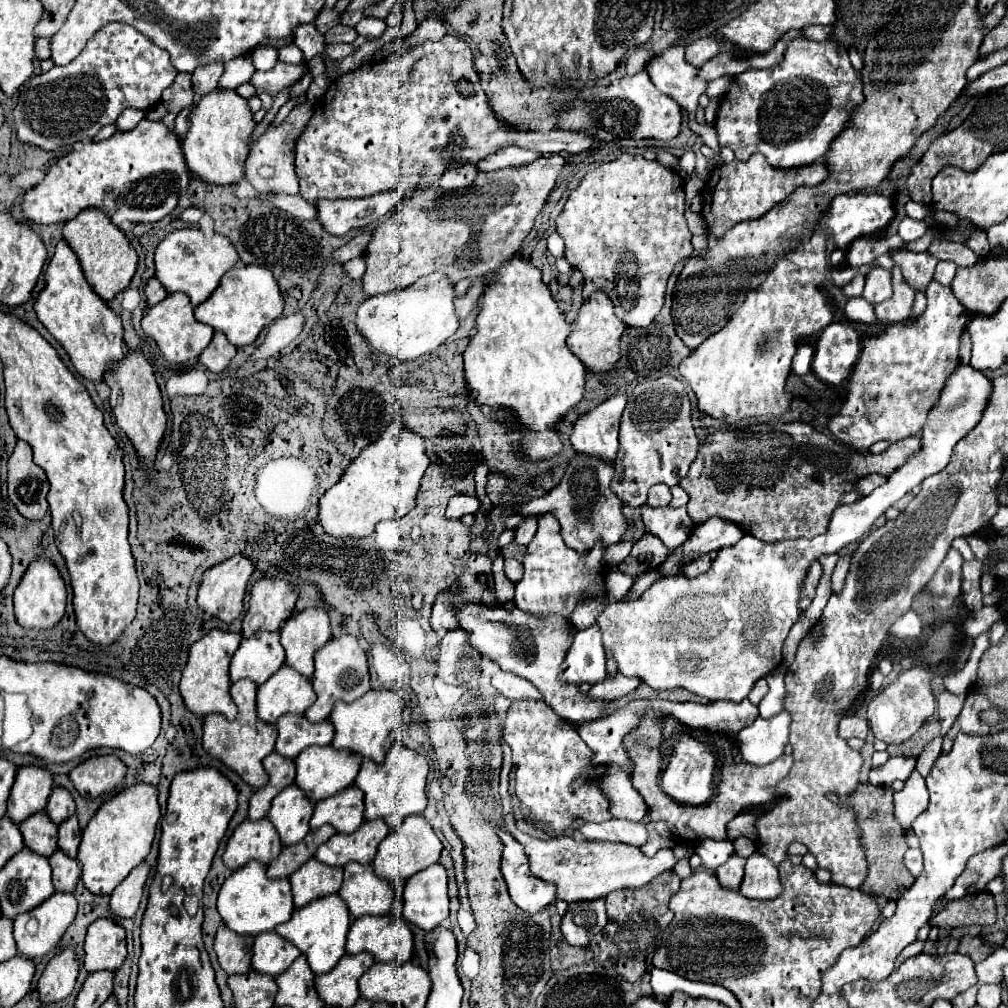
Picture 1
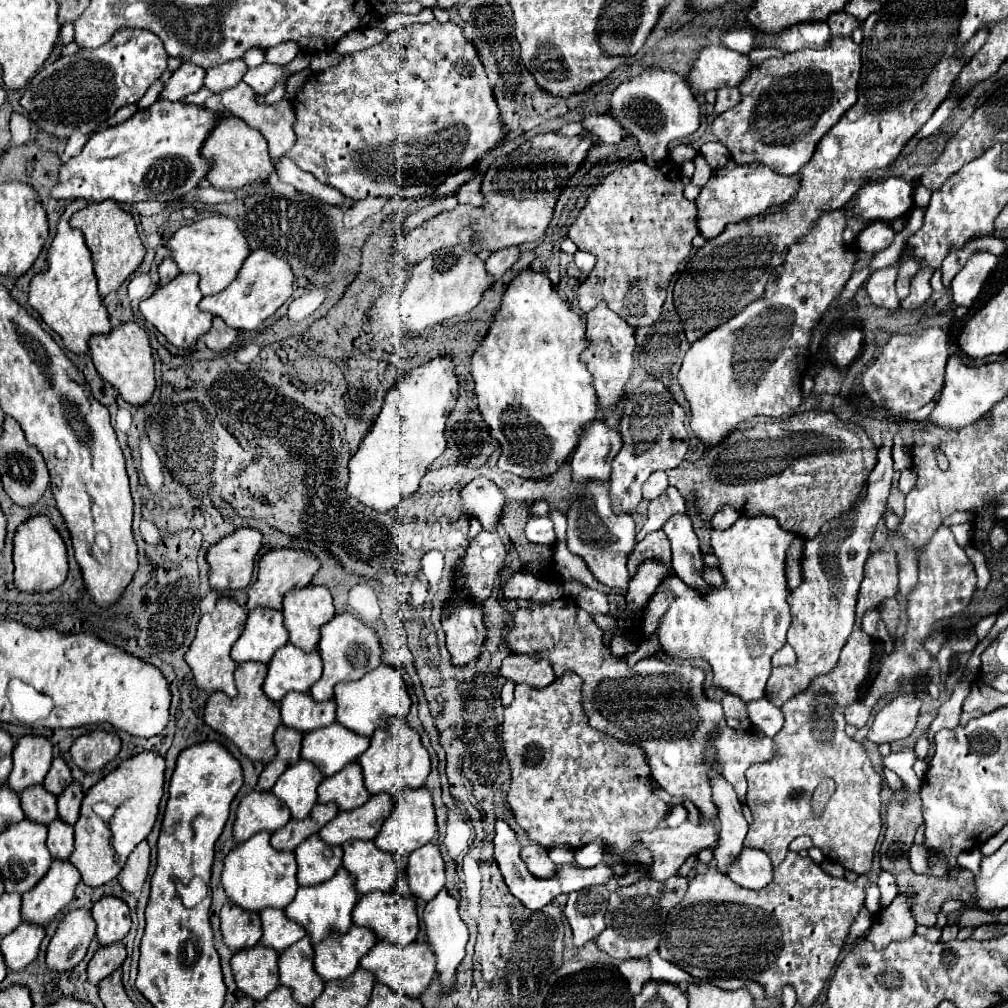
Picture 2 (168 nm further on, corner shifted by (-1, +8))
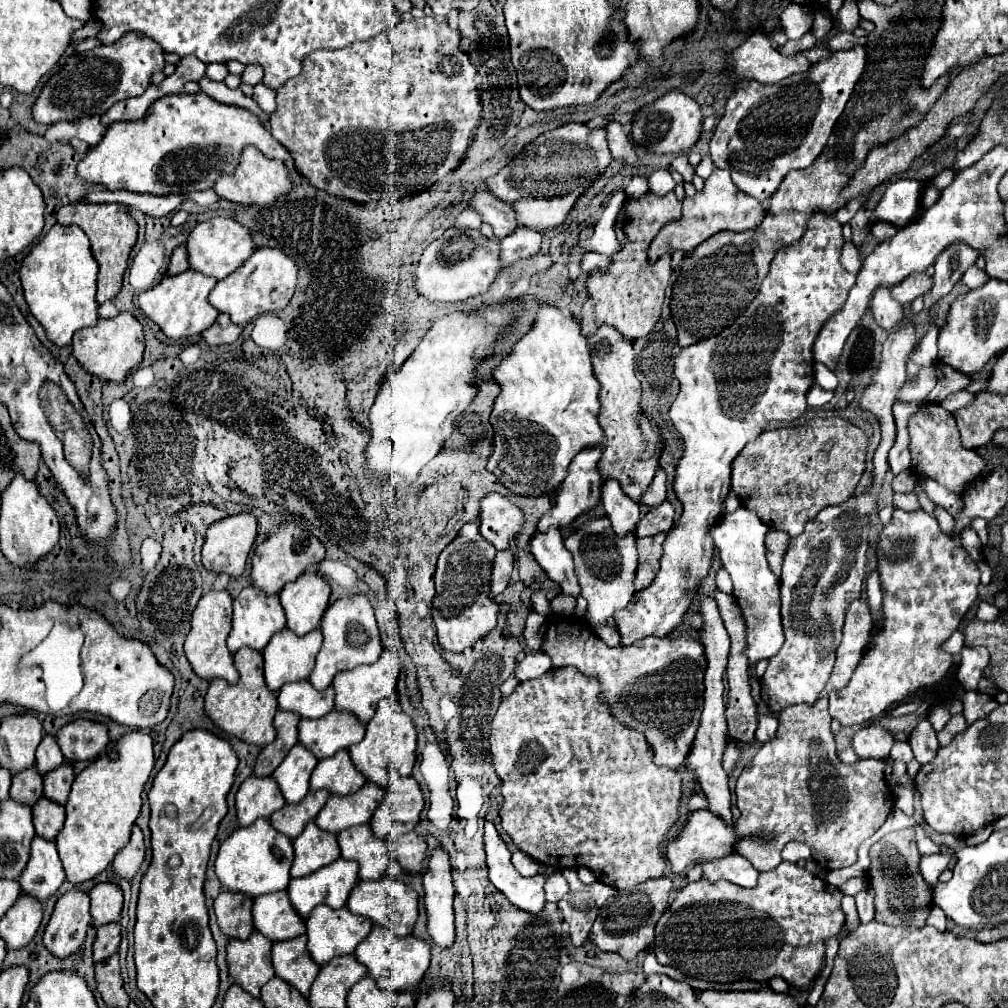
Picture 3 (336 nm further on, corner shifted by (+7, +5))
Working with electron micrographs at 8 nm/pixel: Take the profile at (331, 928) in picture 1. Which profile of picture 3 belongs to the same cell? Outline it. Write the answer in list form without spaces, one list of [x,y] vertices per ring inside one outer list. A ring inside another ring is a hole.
[[[338,858],[332,862],[332,866],[324,866],[324,870],[316,870],[316,874],[310,874],[308,878],[292,880],[288,886],[288,896],[298,916],[306,920],[310,912],[320,904],[326,904],[334,910],[344,908],[356,882],[356,862]]]

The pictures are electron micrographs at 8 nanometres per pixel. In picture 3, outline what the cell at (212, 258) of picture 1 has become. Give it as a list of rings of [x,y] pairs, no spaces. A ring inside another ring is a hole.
[[[216,216],[212,220],[200,222],[194,226],[194,230],[186,238],[186,252],[188,252],[188,266],[194,272],[202,272],[206,276],[212,276],[216,280],[224,280],[230,276],[236,268],[240,268],[254,252],[254,242],[244,226],[240,226],[236,220],[226,216]]]

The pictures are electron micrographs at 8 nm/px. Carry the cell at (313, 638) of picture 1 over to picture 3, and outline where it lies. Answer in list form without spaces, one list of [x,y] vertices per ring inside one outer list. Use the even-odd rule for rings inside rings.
[[[304,572],[298,580],[288,582],[278,594],[286,612],[288,630],[304,636],[320,626],[320,618],[328,608],[330,586],[318,572]]]

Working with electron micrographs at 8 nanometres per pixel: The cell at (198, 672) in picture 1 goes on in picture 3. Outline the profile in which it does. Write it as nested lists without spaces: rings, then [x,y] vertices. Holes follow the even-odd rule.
[[[226,590],[204,594],[192,612],[190,624],[192,624],[192,628],[190,628],[190,634],[186,636],[184,652],[186,652],[186,658],[188,658],[194,674],[204,680],[222,678],[228,684],[236,684],[238,674],[234,668],[234,658],[226,648],[226,638],[228,638],[230,626],[232,626],[232,598],[230,598],[230,594]]]

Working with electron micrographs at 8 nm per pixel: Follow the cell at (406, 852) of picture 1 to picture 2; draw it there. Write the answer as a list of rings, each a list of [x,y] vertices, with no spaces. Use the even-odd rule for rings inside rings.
[[[408,787],[408,791],[404,791],[404,801],[398,803],[396,809],[392,811],[392,815],[384,821],[382,831],[376,835],[374,843],[382,851],[394,853],[396,857],[408,857],[416,847],[430,843],[434,833],[436,833],[436,815],[434,815],[434,807],[432,807],[430,791],[426,787],[420,787],[420,789]]]

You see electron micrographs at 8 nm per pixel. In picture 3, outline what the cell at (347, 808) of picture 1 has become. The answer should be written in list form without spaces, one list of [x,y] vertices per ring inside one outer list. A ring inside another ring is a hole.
[[[340,750],[340,754],[334,754],[324,762],[318,762],[310,778],[312,792],[328,790],[330,794],[336,796],[350,796],[358,792],[364,784],[364,776],[356,770],[346,750]]]

